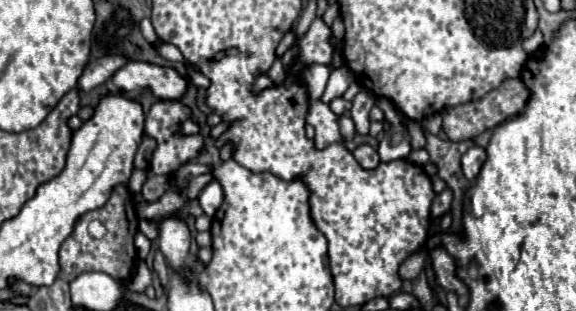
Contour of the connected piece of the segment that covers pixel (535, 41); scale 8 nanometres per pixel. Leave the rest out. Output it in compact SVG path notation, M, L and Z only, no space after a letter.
M536 30L533 36L523 41L523 49L525 49L525 52L530 55L535 50L539 49L543 45L543 43L543 34L540 30Z

